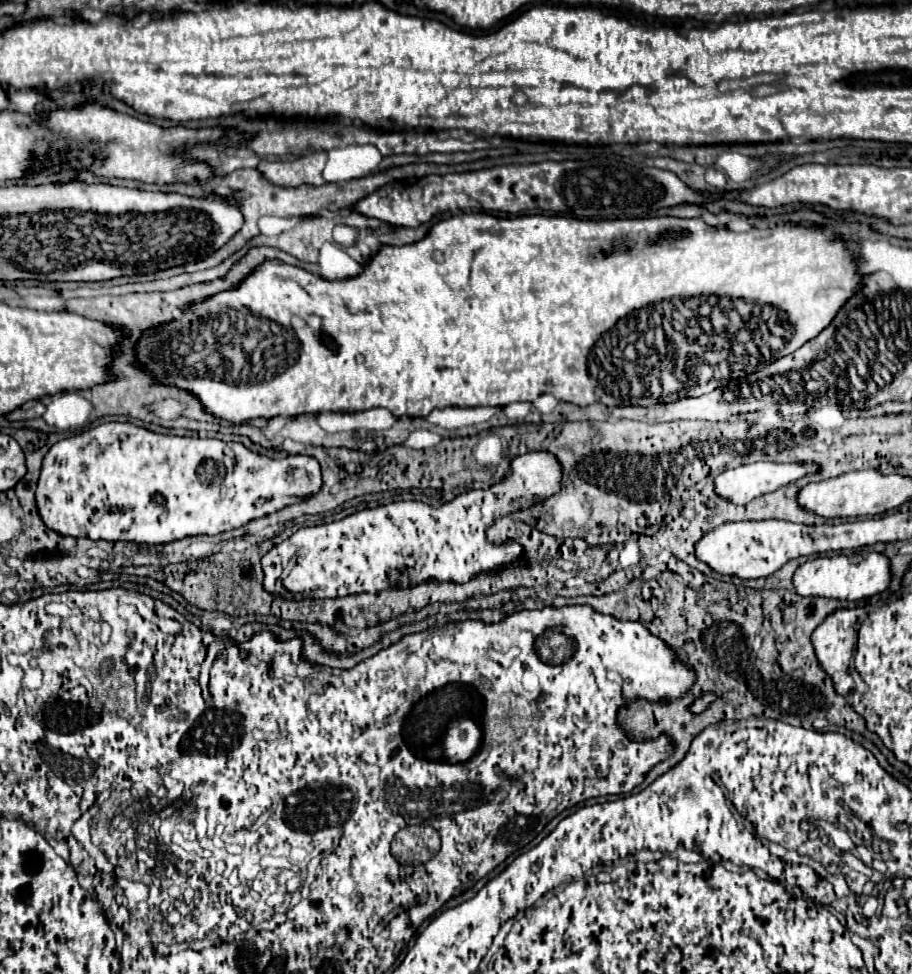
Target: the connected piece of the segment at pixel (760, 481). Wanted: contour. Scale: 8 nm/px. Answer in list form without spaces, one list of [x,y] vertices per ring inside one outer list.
[[[755,462],[755,464],[745,464],[733,470],[725,470],[715,478],[715,490],[719,496],[731,500],[733,504],[747,504],[753,498],[759,498],[767,492],[775,492],[781,486],[787,486],[795,480],[799,480],[805,474],[815,474],[819,470],[819,464],[815,462],[791,462],[791,464],[775,464],[775,462]]]

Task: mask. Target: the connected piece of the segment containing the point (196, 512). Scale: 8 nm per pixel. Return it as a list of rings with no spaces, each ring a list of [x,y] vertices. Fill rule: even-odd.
[[[107,422],[51,446],[43,460],[35,500],[45,526],[63,536],[165,544],[187,536],[221,534],[225,530],[239,528],[249,520],[263,518],[289,504],[315,496],[321,490],[321,484],[321,466],[311,456],[287,456],[273,460],[259,456],[237,442],[163,436],[133,424]]]

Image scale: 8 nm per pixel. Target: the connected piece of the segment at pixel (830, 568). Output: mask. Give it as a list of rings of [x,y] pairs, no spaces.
[[[879,552],[863,554],[839,554],[839,556],[819,556],[801,564],[793,576],[795,592],[801,596],[821,596],[835,600],[861,600],[871,598],[889,588],[891,582],[891,560]]]

